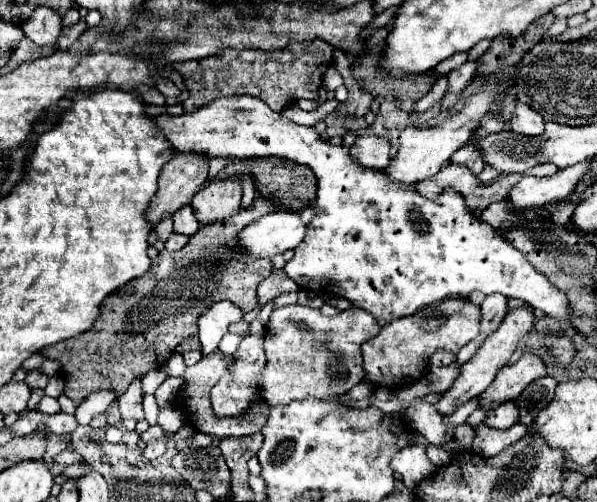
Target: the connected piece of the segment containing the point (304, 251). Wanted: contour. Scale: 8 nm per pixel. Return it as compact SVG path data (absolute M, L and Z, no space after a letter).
M234 96L216 98L214 102L198 108L192 114L160 114L154 118L158 130L172 144L174 152L196 152L208 158L254 158L254 156L282 156L298 164L312 168L318 192L314 218L308 222L308 234L294 248L294 258L286 262L284 272L296 282L304 284L304 290L334 292L352 302L352 306L370 312L376 320L392 322L414 314L416 310L442 302L454 294L470 294L480 290L482 294L500 292L504 296L514 296L526 300L530 306L542 310L556 320L570 320L568 298L564 292L556 290L530 262L492 226L480 222L474 216L460 194L454 190L442 192L436 200L422 198L414 186L400 186L390 182L382 172L360 168L348 154L344 146L332 146L324 142L314 128L298 126L274 112L262 100L254 96Z

